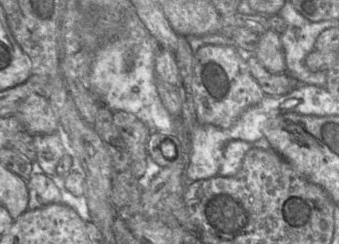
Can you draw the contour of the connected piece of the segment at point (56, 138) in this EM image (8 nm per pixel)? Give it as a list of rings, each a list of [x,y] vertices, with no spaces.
[[[58,130],[50,134],[33,135],[34,147],[36,150],[36,161],[45,175],[51,177],[58,187],[61,196],[64,187],[63,176],[56,173],[56,167],[60,159],[66,154],[66,149],[62,145]]]

